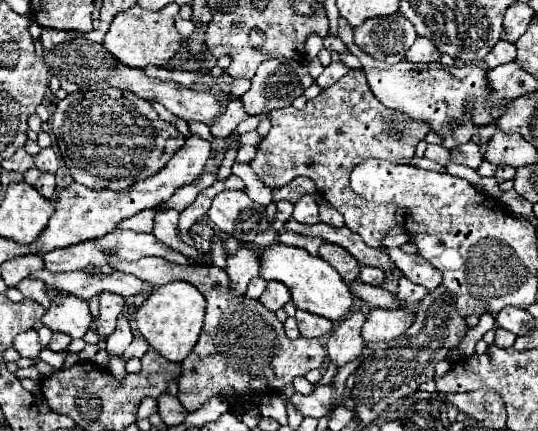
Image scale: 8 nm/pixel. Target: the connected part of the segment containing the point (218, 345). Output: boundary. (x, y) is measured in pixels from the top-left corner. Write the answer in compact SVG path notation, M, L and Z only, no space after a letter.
M107 252L107 262L113 270L133 274L141 280L147 280L155 286L163 286L175 280L183 280L193 284L207 300L207 314L205 324L195 344L193 352L181 362L181 376L179 376L179 402L185 410L197 410L207 398L239 398L247 392L247 380L251 376L267 376L271 384L271 392L279 392L283 386L291 384L293 378L303 376L309 370L321 368L325 360L325 350L317 338L303 338L289 340L285 336L283 324L277 320L275 314L267 312L263 304L257 300L247 300L247 296L237 298L231 296L231 288L227 284L227 272L223 268L195 264L195 266L179 266L159 258L141 258L137 262L127 262L111 256Z

